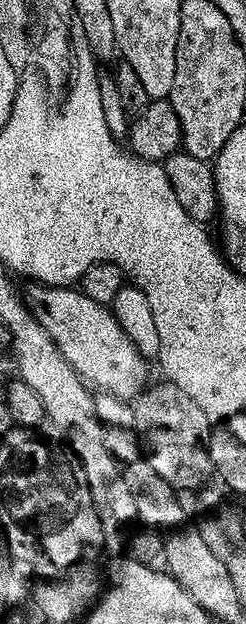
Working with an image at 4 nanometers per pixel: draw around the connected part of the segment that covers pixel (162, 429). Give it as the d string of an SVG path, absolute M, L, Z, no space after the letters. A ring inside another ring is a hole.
M169 383L151 384L134 398L134 428L144 459L174 489L185 491L205 483L214 473L210 458L212 422L180 387Z

